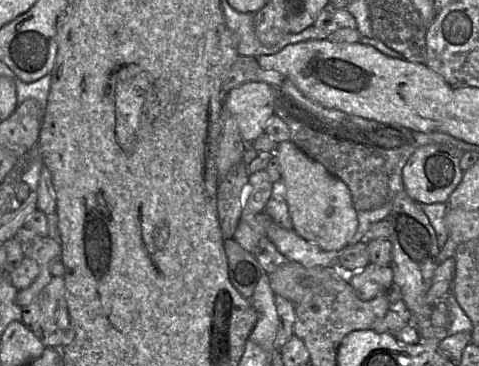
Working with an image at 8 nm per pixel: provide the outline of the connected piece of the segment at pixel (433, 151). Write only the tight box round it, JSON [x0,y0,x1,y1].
[403,144,463,204]

